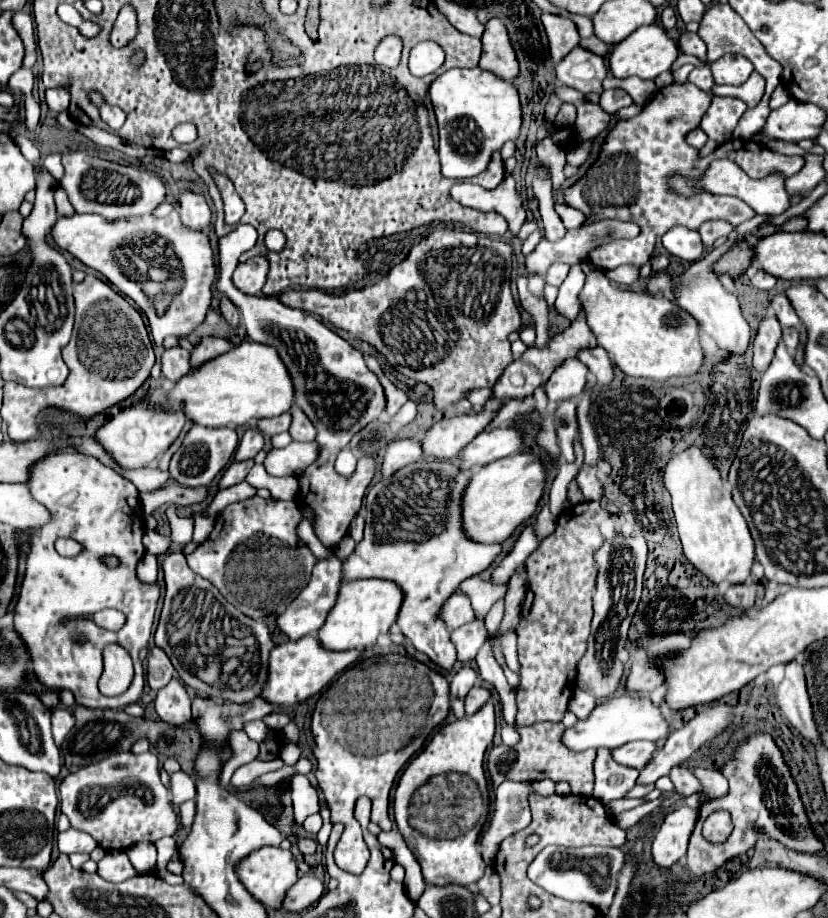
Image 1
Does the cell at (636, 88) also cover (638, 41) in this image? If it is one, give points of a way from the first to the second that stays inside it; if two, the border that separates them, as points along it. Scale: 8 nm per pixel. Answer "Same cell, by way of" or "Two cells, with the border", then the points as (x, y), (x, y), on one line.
Two cells, with the border (609, 72), (619, 79), (626, 79), (632, 76), (636, 76), (645, 80), (654, 79)

